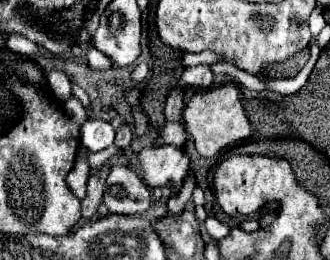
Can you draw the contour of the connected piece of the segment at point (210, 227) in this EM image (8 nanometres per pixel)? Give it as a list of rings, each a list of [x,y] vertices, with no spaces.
[[[206,217],[204,225],[206,225],[208,235],[210,235],[212,239],[216,239],[216,241],[220,241],[222,237],[226,237],[226,235],[230,233],[230,227],[224,225],[224,223],[220,223],[216,217]]]

